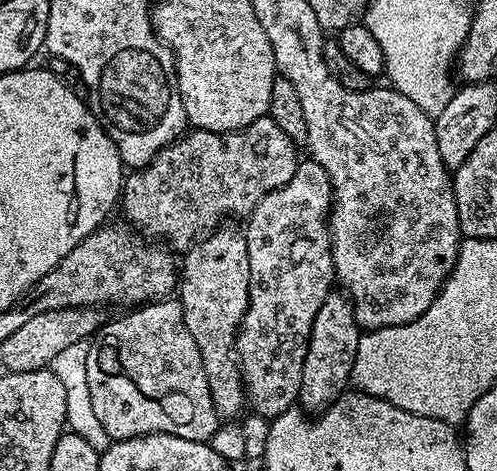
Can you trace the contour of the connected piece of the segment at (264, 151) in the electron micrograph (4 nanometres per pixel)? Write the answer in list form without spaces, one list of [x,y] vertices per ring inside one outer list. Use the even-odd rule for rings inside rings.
[[[267,115],[254,119],[254,123],[244,129],[229,133],[193,128],[171,141],[150,164],[125,176],[122,190],[123,220],[133,230],[141,229],[145,238],[163,239],[173,250],[187,250],[197,238],[217,228],[225,219],[247,218],[261,199],[270,195],[270,191],[290,183],[298,164],[296,149],[297,142],[292,141],[290,135],[286,135],[286,131],[282,131],[282,127],[278,127],[278,123],[274,123],[274,119]]]

